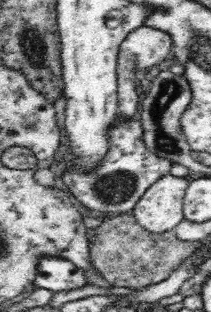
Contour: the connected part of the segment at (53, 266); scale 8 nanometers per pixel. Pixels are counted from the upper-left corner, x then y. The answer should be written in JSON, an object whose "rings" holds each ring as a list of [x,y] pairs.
{"rings":[[[40,255],[36,259],[35,271],[35,286],[54,292],[77,289],[88,282],[85,271],[63,256]]]}

